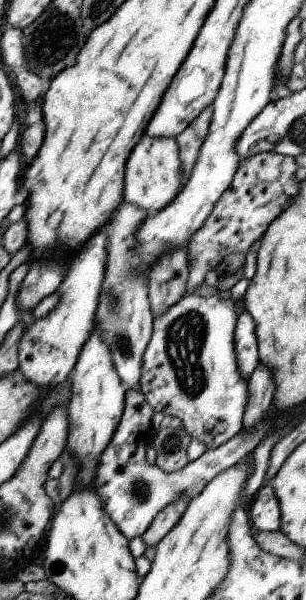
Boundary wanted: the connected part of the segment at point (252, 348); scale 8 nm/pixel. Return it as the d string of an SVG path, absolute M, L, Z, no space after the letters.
M244 310L238 317L234 344L239 373L248 381L251 374L260 365L260 361L255 324L253 318L247 313L247 310Z

